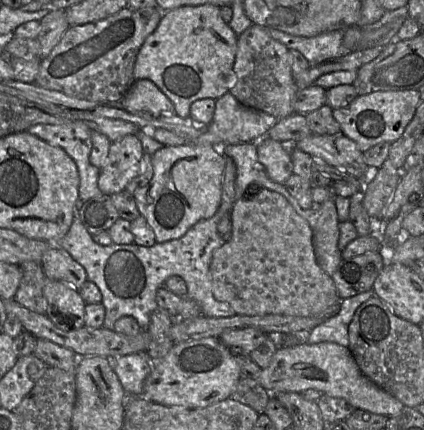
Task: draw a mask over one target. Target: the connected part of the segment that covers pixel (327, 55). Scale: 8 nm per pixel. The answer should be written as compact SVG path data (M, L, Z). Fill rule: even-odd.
M266 28L273 39L284 44L289 50L299 51L307 59L310 66L316 66L327 60L349 54L349 51L343 46L345 29L338 28L314 37L304 37Z

